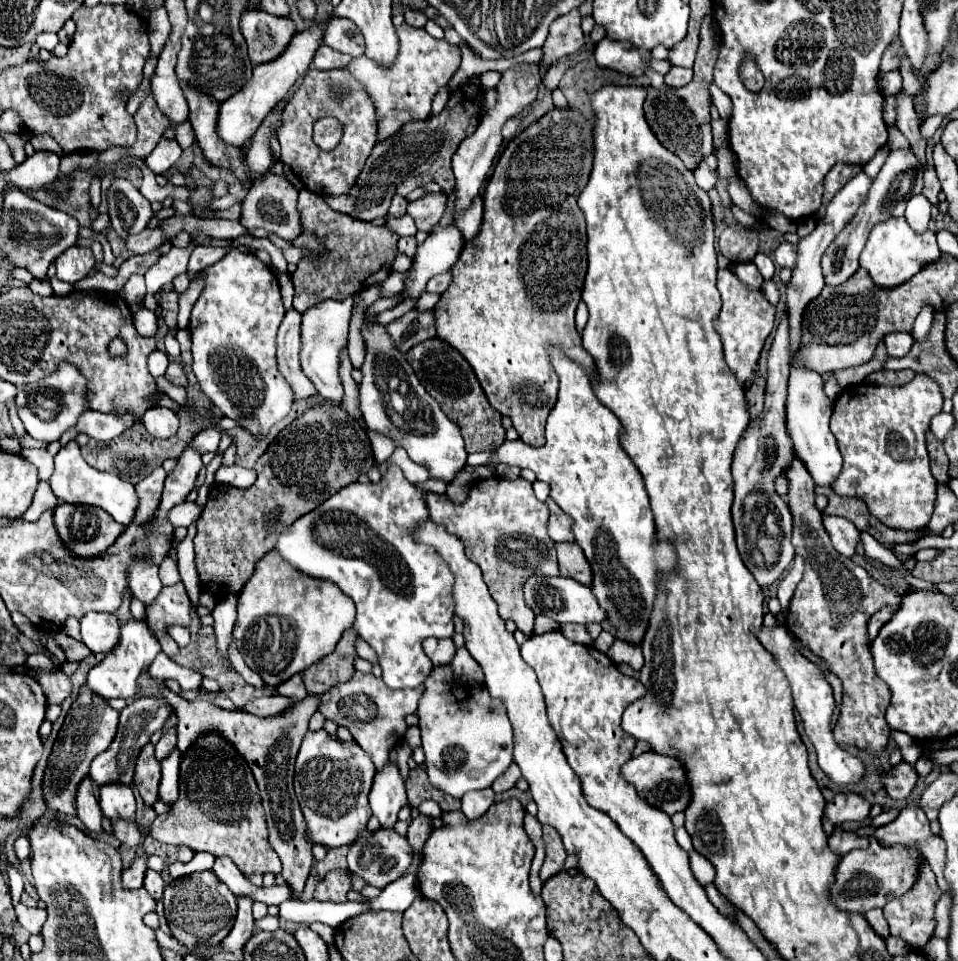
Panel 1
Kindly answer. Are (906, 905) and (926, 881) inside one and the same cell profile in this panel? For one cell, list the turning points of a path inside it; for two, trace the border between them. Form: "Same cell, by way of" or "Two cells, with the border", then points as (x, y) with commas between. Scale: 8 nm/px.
Same cell, by way of (922, 897)

